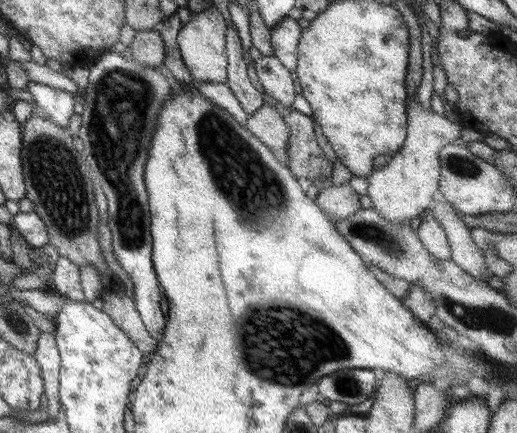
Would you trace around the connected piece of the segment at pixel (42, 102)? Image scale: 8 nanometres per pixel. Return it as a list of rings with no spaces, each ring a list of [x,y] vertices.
[[[30,82],[27,92],[31,94],[38,111],[55,125],[66,129],[73,113],[73,97],[59,89]]]

